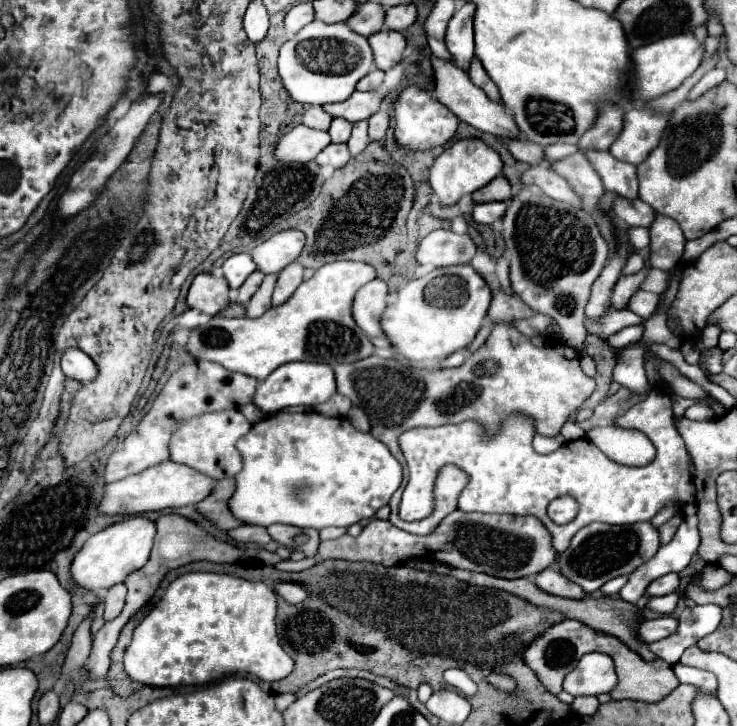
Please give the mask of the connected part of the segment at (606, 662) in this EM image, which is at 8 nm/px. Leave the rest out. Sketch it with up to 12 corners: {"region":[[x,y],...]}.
{"region":[[588,653],[564,679],[570,695],[602,695],[616,687],[614,663]]}

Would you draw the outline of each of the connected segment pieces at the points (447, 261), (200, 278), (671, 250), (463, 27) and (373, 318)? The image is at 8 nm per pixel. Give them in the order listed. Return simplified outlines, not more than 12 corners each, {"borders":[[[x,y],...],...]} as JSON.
{"borders":[[[438,229],[418,243],[416,261],[434,267],[470,263],[468,235]],[[194,277],[188,307],[210,317],[230,303],[224,277]],[[656,215],[648,265],[670,271],[682,259],[686,239],[680,225]],[[460,3],[446,29],[446,47],[462,71],[474,57],[474,5]],[[386,283],[360,287],[352,317],[368,337],[382,335]]]}

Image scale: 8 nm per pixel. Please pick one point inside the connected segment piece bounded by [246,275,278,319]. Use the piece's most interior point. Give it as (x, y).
(262, 301)

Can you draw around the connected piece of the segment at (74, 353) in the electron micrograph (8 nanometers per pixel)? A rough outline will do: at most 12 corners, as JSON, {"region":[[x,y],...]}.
{"region":[[78,347],[64,349],[64,375],[80,383],[98,373],[94,361]]}

